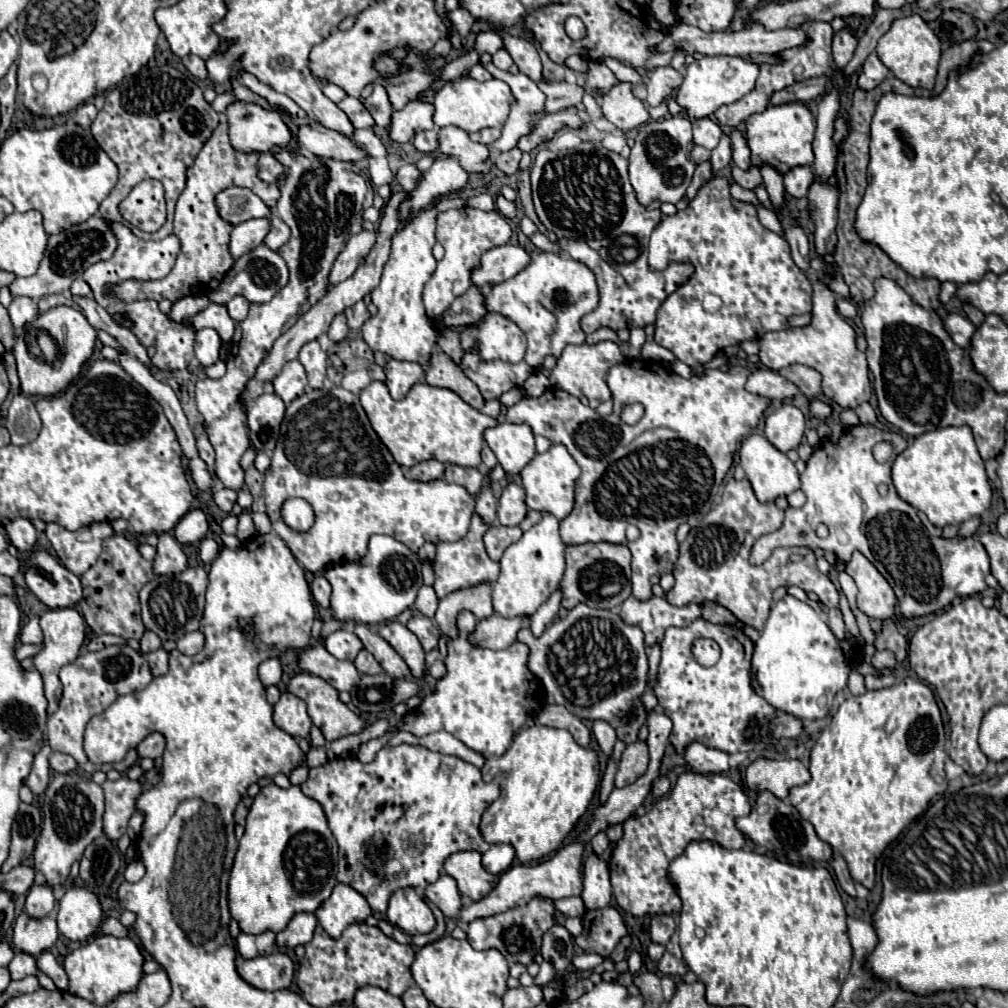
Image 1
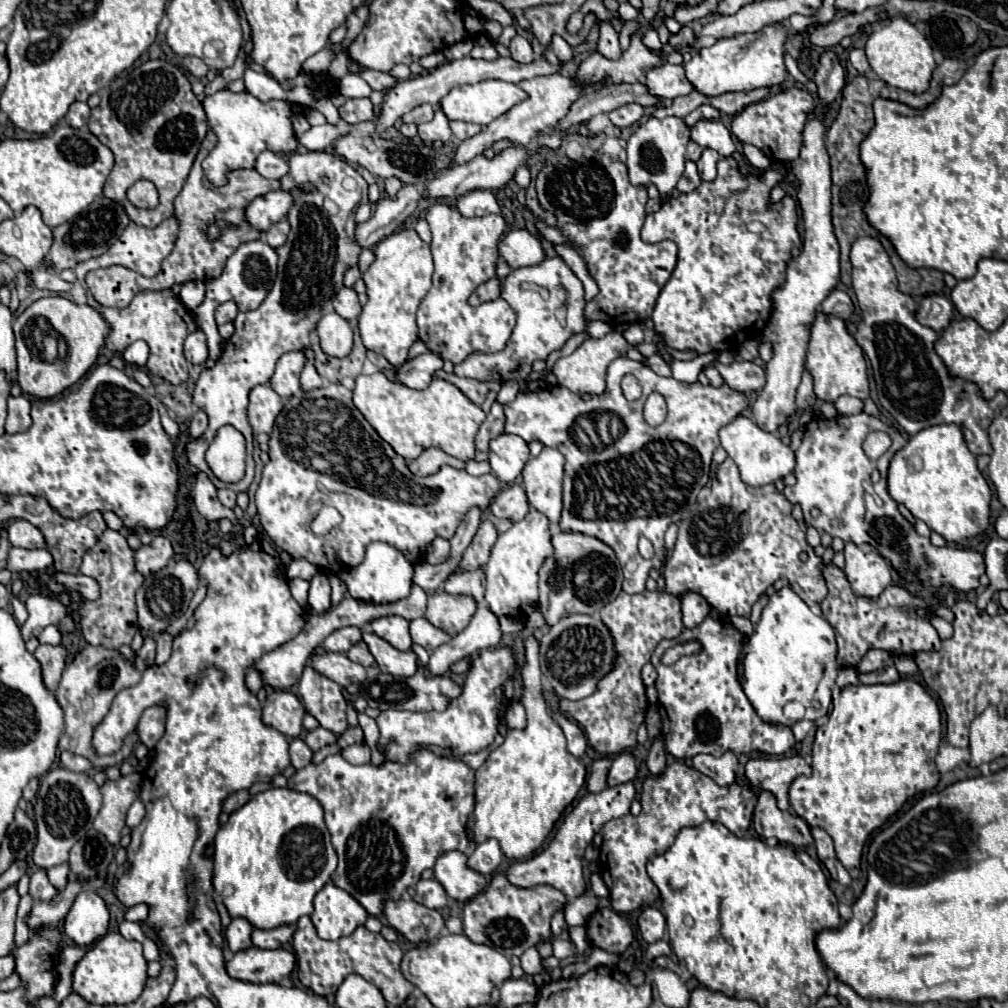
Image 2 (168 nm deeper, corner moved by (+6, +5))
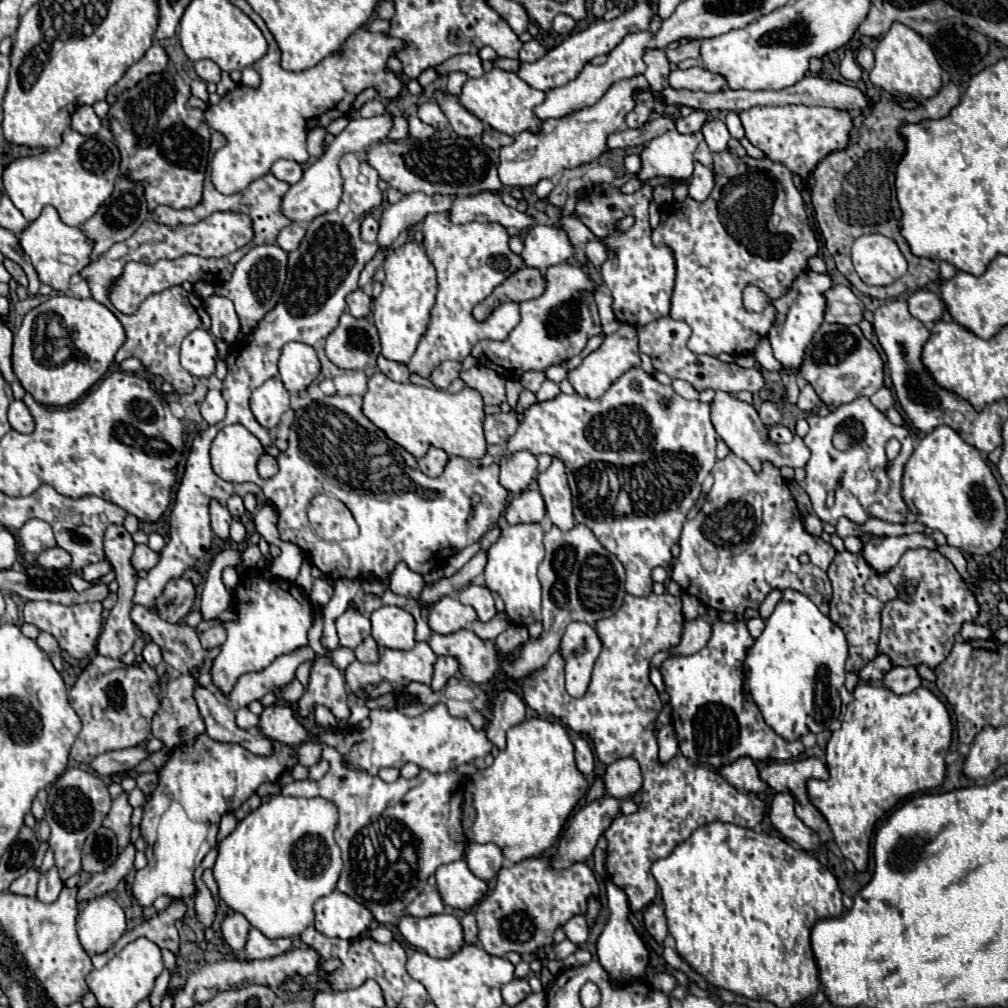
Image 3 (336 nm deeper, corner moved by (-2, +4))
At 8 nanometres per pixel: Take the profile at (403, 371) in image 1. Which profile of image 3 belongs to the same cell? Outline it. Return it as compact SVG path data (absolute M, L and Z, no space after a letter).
M444 360L442 364L438 364L434 370L432 370L432 376L430 376L430 382L436 386L436 388L448 388L450 382L454 378L458 378L458 372L460 372L460 362L454 362L454 360Z

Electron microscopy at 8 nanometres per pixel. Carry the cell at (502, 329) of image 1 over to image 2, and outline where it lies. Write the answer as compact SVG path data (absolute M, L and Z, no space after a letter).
M430 205L426 221L432 231L432 257L434 275L432 289L418 307L418 337L428 351L452 361L462 363L470 353L496 353L502 351L516 325L516 313L512 315L474 315L476 309L468 305L468 295L488 279L496 275L498 241L506 231L506 223L500 215L486 217L462 217L452 205Z

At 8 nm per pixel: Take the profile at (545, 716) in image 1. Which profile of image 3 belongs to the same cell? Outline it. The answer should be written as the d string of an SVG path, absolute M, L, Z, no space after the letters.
M576 734L574 736L574 748L576 748L578 770L582 774L592 774L592 770L594 770L594 754L592 754L592 748L590 748L588 740L582 738L580 734Z

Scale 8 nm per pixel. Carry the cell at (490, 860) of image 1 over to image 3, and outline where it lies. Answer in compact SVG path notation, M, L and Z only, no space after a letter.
M470 844L466 850L466 862L474 876L482 880L492 880L502 868L504 854L496 844Z

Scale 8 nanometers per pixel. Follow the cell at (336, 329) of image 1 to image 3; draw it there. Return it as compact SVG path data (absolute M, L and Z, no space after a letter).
M350 312L340 316L336 330L326 338L326 356L338 368L372 374L378 354L380 342L372 320L354 318Z

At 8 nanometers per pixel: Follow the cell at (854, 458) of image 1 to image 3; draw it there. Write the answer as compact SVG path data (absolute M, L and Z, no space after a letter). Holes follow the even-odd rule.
M856 398L854 402L838 406L838 410L830 412L826 418L816 418L808 416L810 432L804 438L804 444L812 452L808 464L806 464L806 478L800 482L804 492L812 500L812 508L816 516L822 522L828 522L836 526L838 518L846 516L848 520L856 524L864 524L870 518L880 518L886 522L898 522L906 524L906 514L908 508L902 500L902 466L910 458L914 450L914 442L908 434L906 428L894 426L878 408L870 404L868 398ZM838 430L848 432L848 448L838 450L832 444L832 438ZM890 438L896 438L902 448L896 460L892 462L892 476L886 474L886 442ZM828 492L834 492L834 506L826 508L826 496Z

